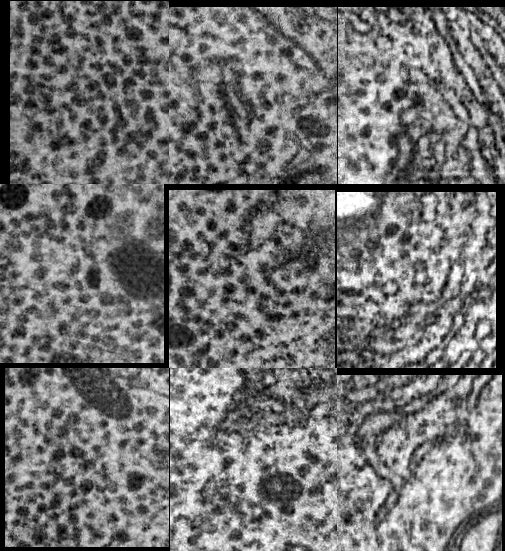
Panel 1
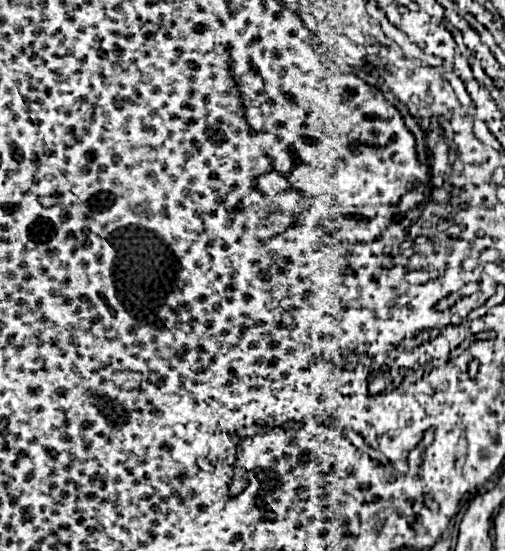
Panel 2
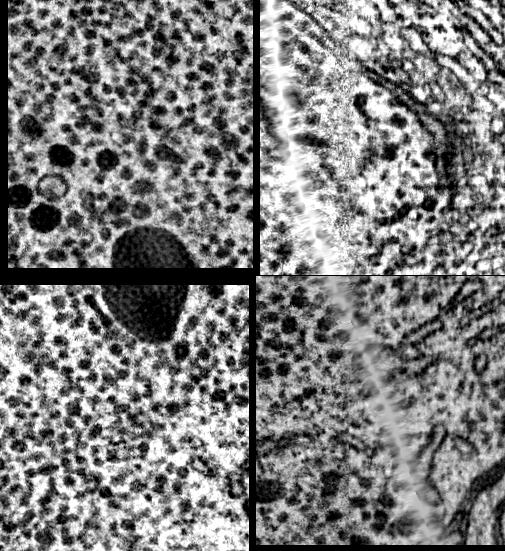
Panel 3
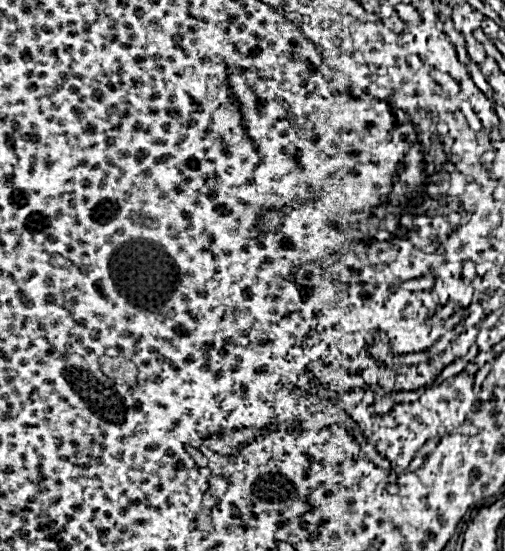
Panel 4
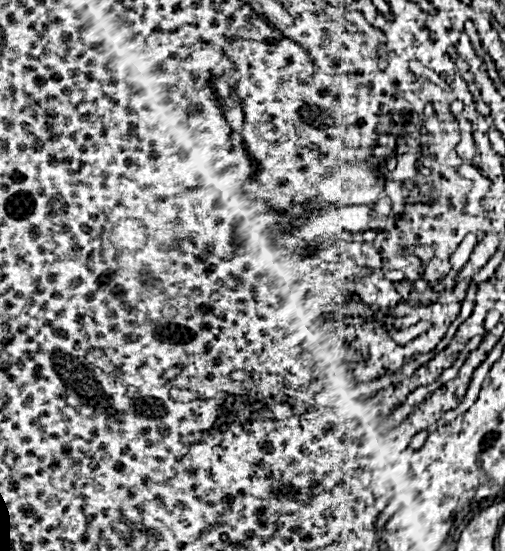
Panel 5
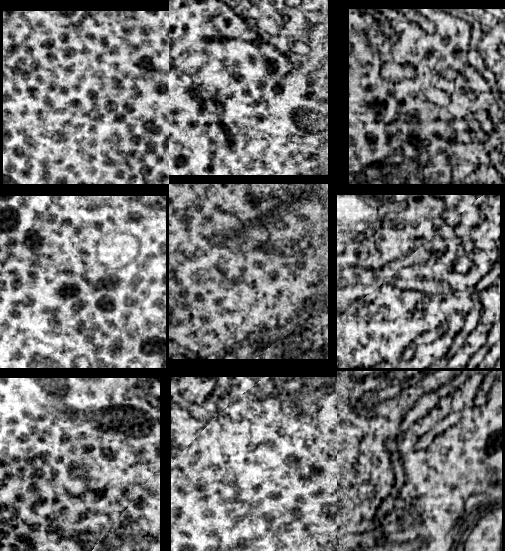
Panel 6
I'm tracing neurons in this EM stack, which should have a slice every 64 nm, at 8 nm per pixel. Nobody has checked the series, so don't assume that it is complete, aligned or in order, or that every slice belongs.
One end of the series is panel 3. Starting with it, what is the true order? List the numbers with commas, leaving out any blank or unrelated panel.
3, 2, 4, 1, 5, 6

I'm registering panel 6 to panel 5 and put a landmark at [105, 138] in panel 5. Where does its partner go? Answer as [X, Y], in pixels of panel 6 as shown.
[97, 150]

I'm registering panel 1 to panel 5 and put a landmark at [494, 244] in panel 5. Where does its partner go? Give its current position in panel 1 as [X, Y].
[487, 257]

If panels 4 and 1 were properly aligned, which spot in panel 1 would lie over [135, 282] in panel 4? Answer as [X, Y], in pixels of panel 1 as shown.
[130, 277]

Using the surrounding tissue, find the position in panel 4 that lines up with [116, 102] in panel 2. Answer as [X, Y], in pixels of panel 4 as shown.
[122, 111]

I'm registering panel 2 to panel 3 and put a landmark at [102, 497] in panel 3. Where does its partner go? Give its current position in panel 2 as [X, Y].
[110, 492]

